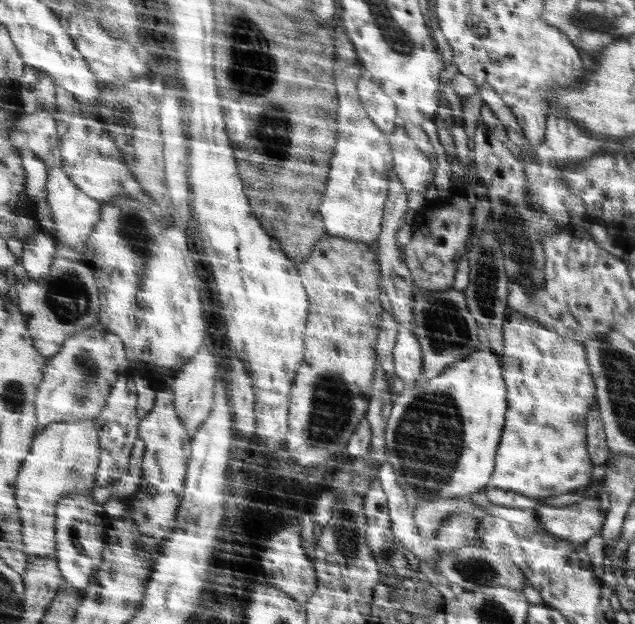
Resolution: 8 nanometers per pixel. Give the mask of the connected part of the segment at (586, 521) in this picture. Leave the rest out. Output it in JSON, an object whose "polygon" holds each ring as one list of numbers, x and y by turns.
{"polygon":[[597,495,566,507,541,506,534,512,539,512,545,534,580,547,601,532,607,514,598,507]]}

